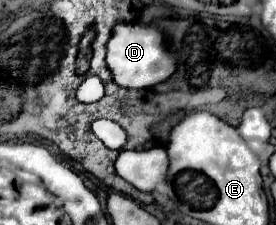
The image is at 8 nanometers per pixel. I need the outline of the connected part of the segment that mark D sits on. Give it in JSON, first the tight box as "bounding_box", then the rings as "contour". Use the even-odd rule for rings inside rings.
{"bounding_box":[106,22,176,88],"contour":[[[116,22],[112,36],[106,44],[106,64],[112,74],[112,80],[122,88],[154,88],[160,82],[166,82],[176,72],[174,54],[166,50],[162,32],[152,24],[140,22]]]}

